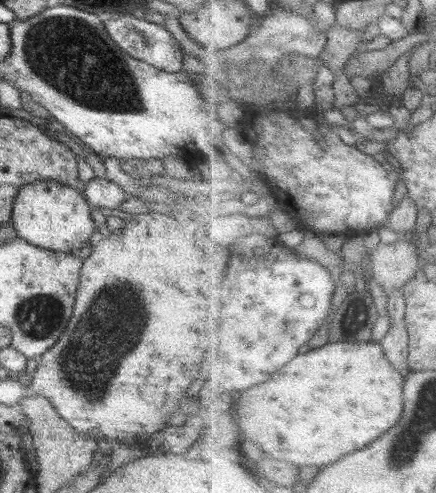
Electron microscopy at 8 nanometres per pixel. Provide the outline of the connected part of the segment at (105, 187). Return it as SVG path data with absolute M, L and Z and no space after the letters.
M96 177L85 185L85 199L92 206L94 205L104 208L105 213L113 208L119 210L120 204L122 204L128 197L118 184L110 182L110 180L107 180L105 177Z

